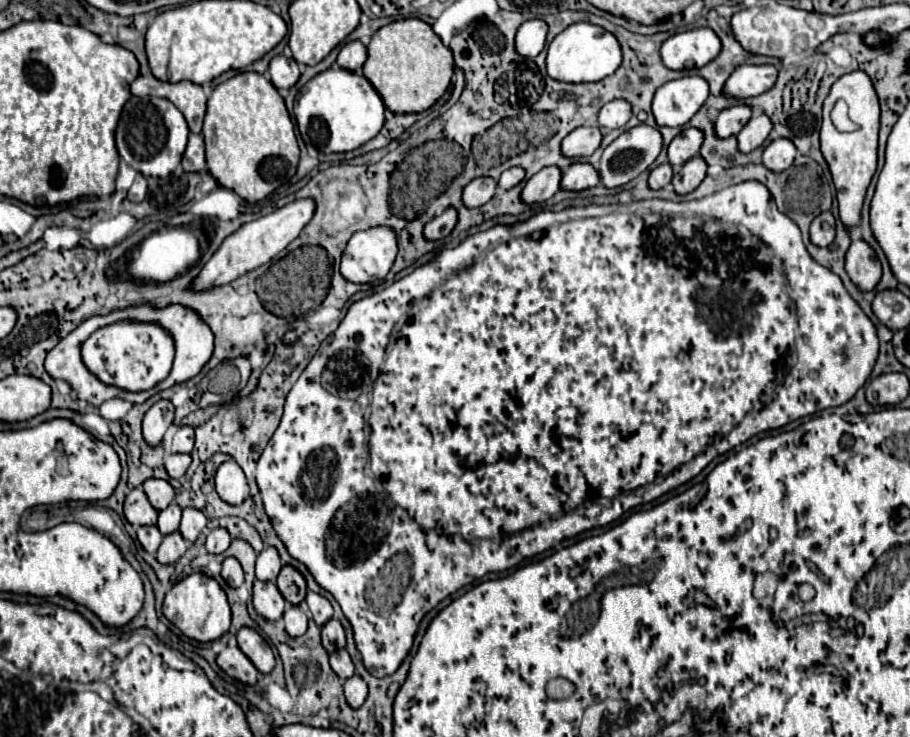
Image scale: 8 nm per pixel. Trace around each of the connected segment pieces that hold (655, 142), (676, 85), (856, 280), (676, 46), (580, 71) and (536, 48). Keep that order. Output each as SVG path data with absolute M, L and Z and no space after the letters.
M639 124L639 126L623 132L617 140L613 140L605 148L605 152L601 156L601 162L597 166L601 184L605 188L617 188L617 186L623 186L627 182L631 182L635 176L639 176L643 170L647 170L655 162L655 158L661 152L661 146L663 146L663 138L661 138L659 130L651 128L647 124Z
M685 76L663 84L653 98L657 126L685 126L707 100L709 86L699 76Z
M855 238L845 256L845 270L851 282L861 290L869 292L877 286L881 278L881 264L869 244L861 238Z
M711 28L679 32L661 46L661 58L667 68L701 68L721 52L721 40Z
M577 22L567 26L553 38L547 48L547 74L559 82L599 82L611 76L621 66L621 46L617 38L601 26L589 22Z
M527 20L517 30L515 48L525 58L537 56L545 46L545 36L547 36L547 24L543 20Z

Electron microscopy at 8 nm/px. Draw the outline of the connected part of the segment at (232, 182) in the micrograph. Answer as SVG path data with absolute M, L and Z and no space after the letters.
M241 72L227 82L219 84L207 100L207 112L203 122L203 138L205 138L205 156L209 174L223 186L237 192L245 202L259 202L267 194L271 194L277 186L289 180L299 162L299 146L295 138L295 128L285 108L283 98L277 88L257 72Z

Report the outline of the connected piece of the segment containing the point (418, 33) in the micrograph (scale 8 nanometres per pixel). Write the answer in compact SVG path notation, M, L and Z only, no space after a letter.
M417 18L397 20L377 30L367 46L367 62L363 76L383 98L383 104L393 114L425 112L449 88L453 76L453 54L443 46L441 38L429 24Z

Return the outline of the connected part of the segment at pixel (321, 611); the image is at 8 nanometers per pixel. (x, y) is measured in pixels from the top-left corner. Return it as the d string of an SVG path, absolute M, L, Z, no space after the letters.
M307 592L305 602L309 604L311 616L313 616L313 620L315 620L317 626L323 626L327 620L331 620L331 616L333 616L333 606L329 604L327 598L323 598L321 594L315 594L315 592Z

